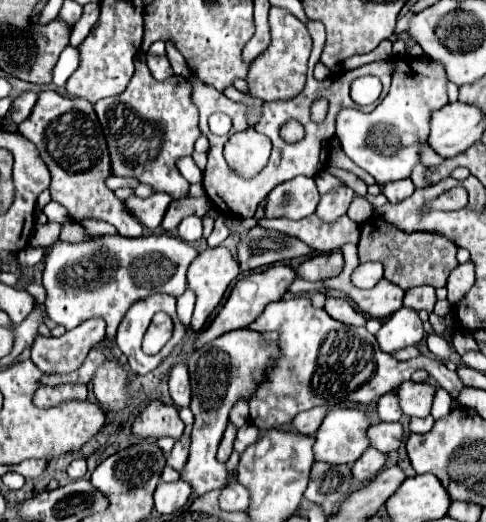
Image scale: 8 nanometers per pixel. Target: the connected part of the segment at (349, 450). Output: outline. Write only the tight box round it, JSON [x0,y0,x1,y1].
[314,408,368,464]

